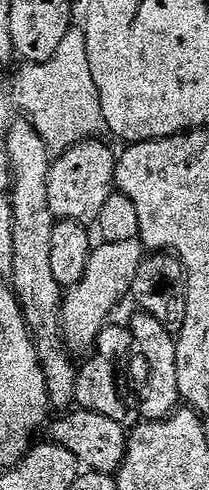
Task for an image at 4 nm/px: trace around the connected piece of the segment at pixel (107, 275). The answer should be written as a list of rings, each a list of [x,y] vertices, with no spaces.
[[[138,238],[116,243],[99,241],[88,251],[81,277],[61,295],[59,322],[66,346],[72,352],[86,352],[94,344],[100,329],[108,322],[107,314],[118,305],[122,295],[124,298],[130,292],[133,273],[137,273],[137,265],[144,254],[145,248]]]

